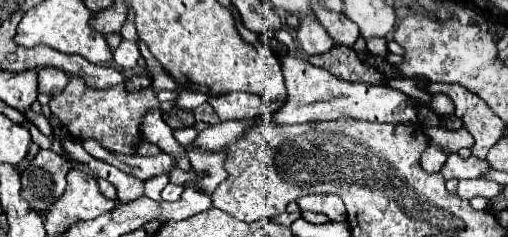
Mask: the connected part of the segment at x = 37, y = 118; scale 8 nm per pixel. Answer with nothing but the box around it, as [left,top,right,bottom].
[24,110,54,138]

